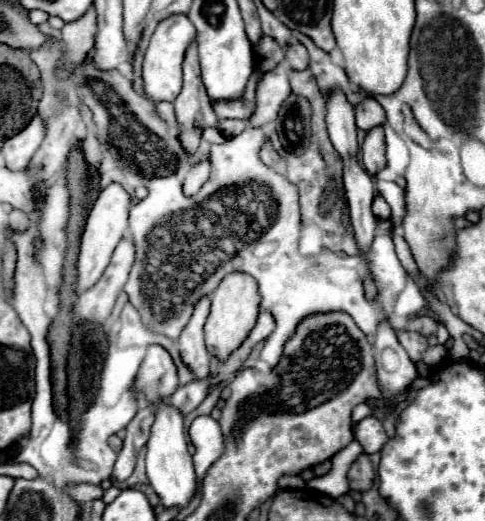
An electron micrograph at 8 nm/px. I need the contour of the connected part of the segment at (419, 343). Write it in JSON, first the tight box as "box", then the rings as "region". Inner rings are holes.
{"box":[397,330,429,362],"region":[[[399,330],[399,332],[397,332],[397,338],[399,338],[401,346],[407,350],[409,358],[411,358],[413,362],[419,362],[419,360],[421,360],[421,354],[423,354],[423,352],[427,350],[427,346],[429,346],[429,342],[427,342],[427,338],[425,338],[423,334],[411,332],[411,330]]]}

